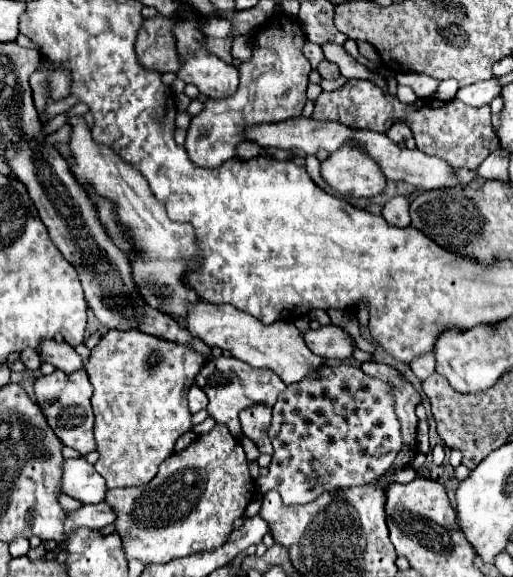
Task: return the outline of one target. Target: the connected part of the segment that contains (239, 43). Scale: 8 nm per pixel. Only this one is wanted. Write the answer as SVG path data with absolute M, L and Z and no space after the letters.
M238 36L234 39L231 49L231 55L233 58L239 59L241 62L248 61L252 57L250 40L246 36Z

